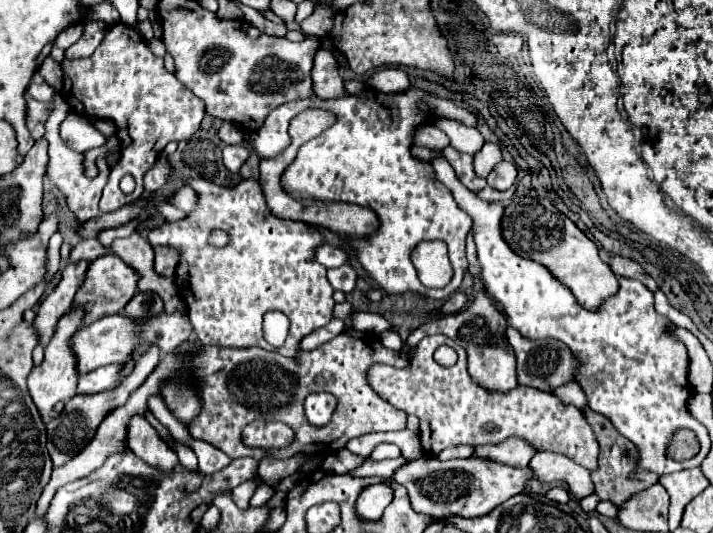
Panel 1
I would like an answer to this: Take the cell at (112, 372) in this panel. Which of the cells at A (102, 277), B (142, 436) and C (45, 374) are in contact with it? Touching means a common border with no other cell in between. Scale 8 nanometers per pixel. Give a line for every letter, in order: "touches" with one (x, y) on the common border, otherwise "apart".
A: apart
B: apart
C: touches (76, 384)

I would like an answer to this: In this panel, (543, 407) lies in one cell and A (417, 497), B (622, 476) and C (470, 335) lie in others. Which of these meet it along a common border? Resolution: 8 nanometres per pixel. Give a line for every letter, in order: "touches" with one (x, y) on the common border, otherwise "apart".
A: touches (430, 456)
B: touches (595, 438)
C: touches (466, 362)

